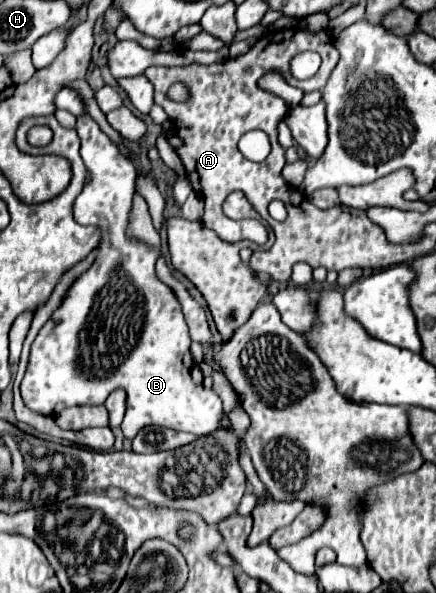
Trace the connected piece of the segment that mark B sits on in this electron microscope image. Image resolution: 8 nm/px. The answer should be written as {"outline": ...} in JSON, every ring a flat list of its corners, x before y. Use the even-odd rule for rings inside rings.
{"outline":[[91,116,77,118,77,134,81,138,83,162,91,172,91,182,85,184,83,192,77,196,73,214,79,224,91,224,99,228,99,254,91,268,69,286,59,308,39,330,31,346,25,378,21,382,23,400,31,410,55,416,71,406,103,404,113,390,123,388,127,392,127,408,120,428,127,439,132,440,139,430,151,424,191,432,195,436,213,434,225,416,223,404,215,392,203,388,203,372,189,350,191,338,181,304,175,292,155,274,155,262,161,256,161,248,127,236,137,170,119,152,117,144,101,132,99,124]]}

